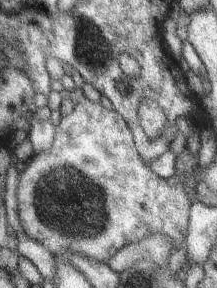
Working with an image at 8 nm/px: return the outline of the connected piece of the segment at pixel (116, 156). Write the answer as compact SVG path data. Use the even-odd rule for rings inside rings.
M84 96L74 104L72 111L68 115L60 118L58 125L54 126L54 135L50 149L46 150L39 155L32 155L26 163L19 166L19 173L17 175L16 183L16 209L22 233L46 247L51 255L57 252L72 252L73 254L80 254L81 256L95 259L99 262L105 262L113 253L116 253L121 247L138 241L140 238L146 237L148 234L155 232L162 234L172 250L177 250L180 245L183 245L183 239L187 231L187 215L189 214L190 204L198 201L195 195L195 189L188 191L183 189L180 182L175 183L174 186L168 185L164 178L156 176L150 168L141 161L140 156L137 154L133 146L133 139L131 131L125 122L114 110L104 109L98 102L94 103Z

